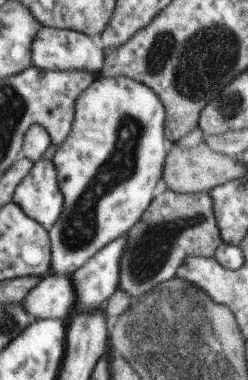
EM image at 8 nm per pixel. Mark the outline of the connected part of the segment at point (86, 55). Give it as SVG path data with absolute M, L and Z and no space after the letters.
M43 27L31 44L31 65L39 70L49 70L49 72L53 72L53 70L55 72L57 70L79 70L79 72L85 70L85 72L91 72L95 77L100 74L105 58L105 52L97 40L73 30Z

